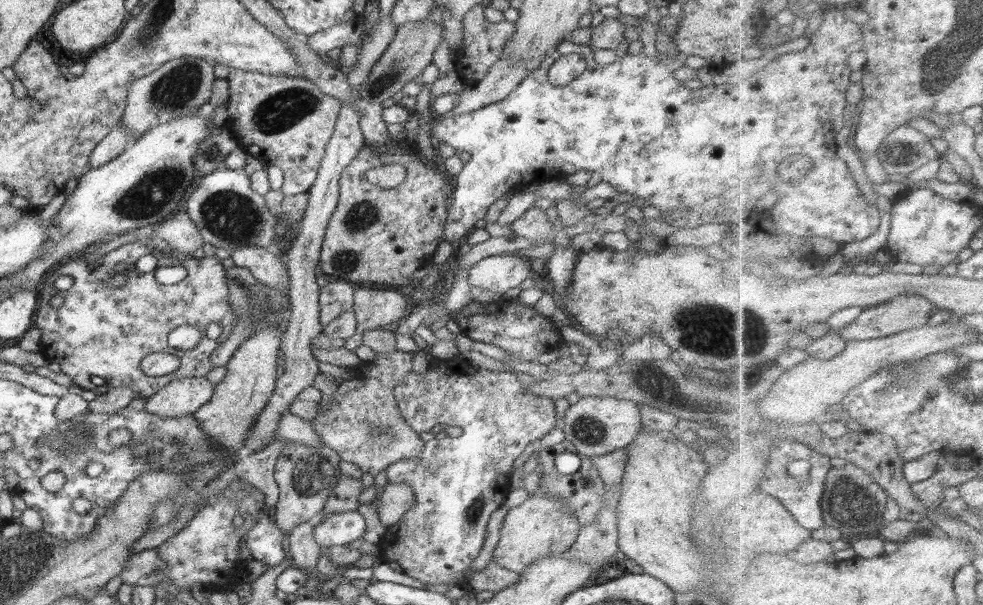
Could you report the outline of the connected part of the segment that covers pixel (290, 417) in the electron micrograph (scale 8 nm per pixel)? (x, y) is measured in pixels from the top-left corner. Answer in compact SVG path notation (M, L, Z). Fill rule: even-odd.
M289 410L281 414L274 441L297 442L304 446L320 446L323 444L313 426L308 421L290 413Z

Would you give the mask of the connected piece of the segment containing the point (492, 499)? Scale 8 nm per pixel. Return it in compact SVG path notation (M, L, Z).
M457 357L451 361L433 359L430 358L430 365L428 370L427 379L422 375L410 372L410 376L406 376L396 385L394 394L397 400L398 408L401 410L401 415L405 418L408 426L411 426L418 433L421 431L430 431L436 424L448 424L452 426L460 426L462 428L462 434L458 437L447 436L445 438L435 439L432 441L426 441L423 451L414 458L407 458L393 462L388 466L386 474L389 481L392 482L405 482L410 485L412 492L414 492L414 505L404 512L402 518L396 522L396 524L390 526L386 532L386 544L390 546L390 562L389 566L395 572L406 574L413 580L420 581L422 583L431 584L452 584L454 587L470 588L470 577L475 574L475 570L472 570L472 561L480 555L482 547L485 542L485 534L487 534L487 525L490 520L491 514L498 508L503 506L504 500L507 498L507 494L510 492L509 480L513 472L512 464L514 460L524 452L524 448L530 444L541 440L546 434L553 430L556 424L556 416L554 410L555 401L552 399L544 398L542 396L536 396L531 392L524 392L524 384L526 379L508 371L491 371L482 368L473 367L468 364L464 358Z

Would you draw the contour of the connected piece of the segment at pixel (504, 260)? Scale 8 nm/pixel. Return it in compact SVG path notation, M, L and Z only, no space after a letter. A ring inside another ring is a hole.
M520 254L487 256L469 268L468 282L484 291L506 293L532 276L533 267Z

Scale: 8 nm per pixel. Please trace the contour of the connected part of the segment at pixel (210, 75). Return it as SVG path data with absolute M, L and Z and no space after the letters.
M182 57L169 61L158 68L158 71L136 80L129 89L121 122L117 124L120 128L127 128L131 132L128 147L150 128L156 128L158 124L164 124L178 116L185 116L189 112L195 112L203 104L209 104L215 78L213 71L214 67L202 59Z

